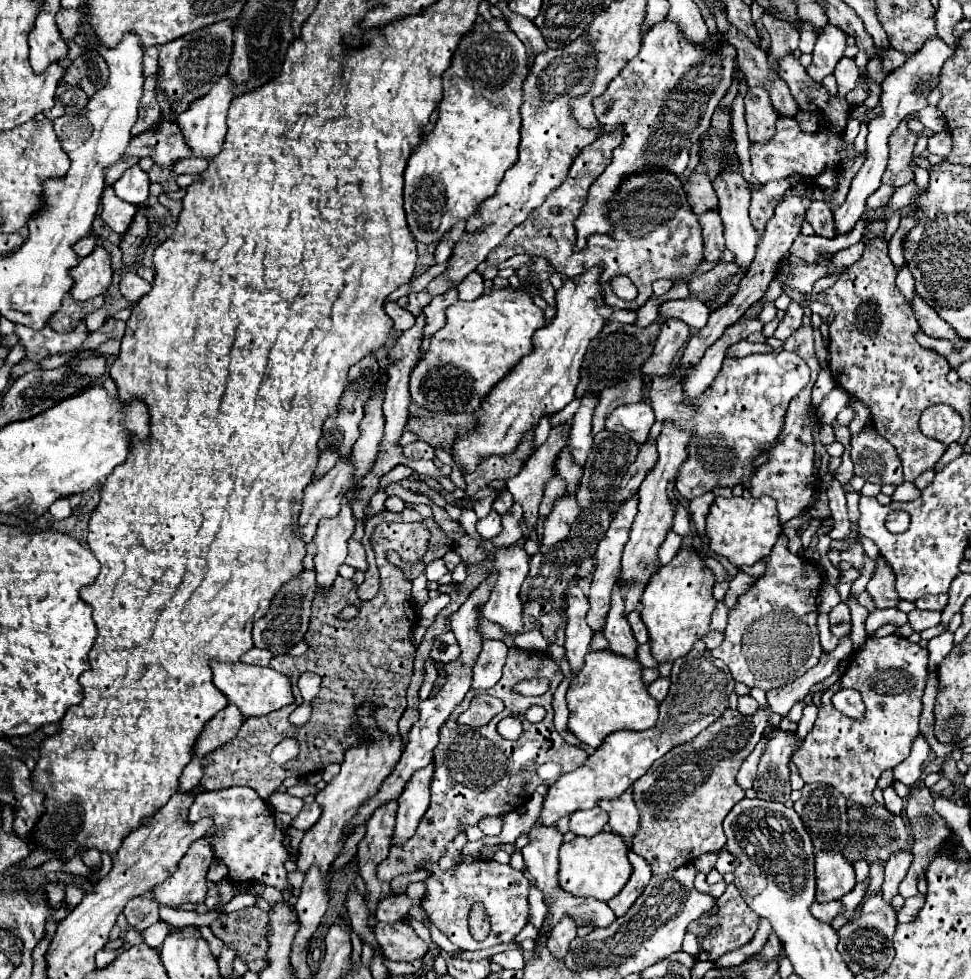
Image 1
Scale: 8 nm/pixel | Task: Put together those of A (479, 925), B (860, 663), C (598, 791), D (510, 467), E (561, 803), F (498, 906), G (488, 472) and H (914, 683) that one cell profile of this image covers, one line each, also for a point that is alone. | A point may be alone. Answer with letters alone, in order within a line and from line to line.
A
B H
C E
D G
F

